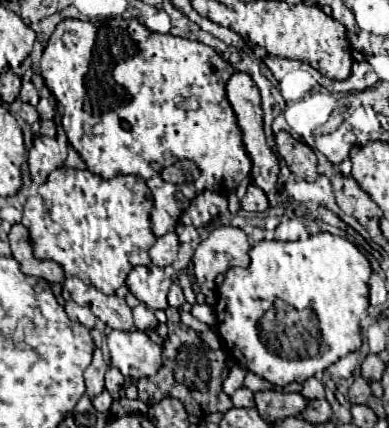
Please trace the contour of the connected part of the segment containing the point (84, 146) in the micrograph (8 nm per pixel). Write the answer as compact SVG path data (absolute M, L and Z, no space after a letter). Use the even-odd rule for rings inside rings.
M110 18L110 20L102 20L102 22L80 22L80 20L62 20L56 30L52 32L50 40L48 40L48 46L42 54L42 60L40 60L40 72L42 72L42 78L46 82L46 86L50 88L50 92L54 94L56 102L58 102L58 112L62 116L62 126L64 126L64 132L68 136L68 142L78 150L78 154L82 156L82 160L86 162L88 170L102 176L102 178L114 178L118 174L134 174L134 176L140 176L150 192L152 192L152 198L154 198L154 210L150 214L150 220L152 220L152 230L156 236L164 236L168 232L174 232L176 226L178 226L178 220L184 212L184 202L188 202L190 198L196 196L196 192L200 190L212 190L212 192L218 192L222 196L228 196L232 190L236 190L236 186L250 174L250 160L248 160L248 154L244 150L244 144L242 144L242 132L236 124L236 116L232 112L232 106L226 98L226 80L234 74L234 68L220 58L220 54L216 54L212 48L200 44L200 42L192 42L192 40L186 40L186 38L180 38L180 36L172 36L172 34L156 34L156 32L150 32L146 26L142 26L136 18L130 18L130 20L124 20L124 18ZM176 96L182 96L182 98L188 98L188 96L200 96L200 108L194 110L194 112L184 112L180 108L174 106L174 98ZM178 160L192 160L198 170L200 170L200 178L194 180L192 184L184 184L184 186L176 186L176 184L168 184L160 178L160 170L164 166L170 166ZM176 192L182 192L184 194L184 200L178 200L176 198Z

